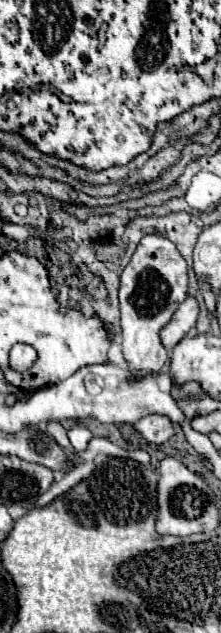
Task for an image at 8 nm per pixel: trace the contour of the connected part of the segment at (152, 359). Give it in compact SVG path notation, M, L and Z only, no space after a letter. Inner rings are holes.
M146 235L130 263L124 267L120 279L120 325L122 325L122 353L130 369L156 375L166 365L166 349L160 341L160 329L170 323L178 305L188 297L188 265L176 245L162 235Z

